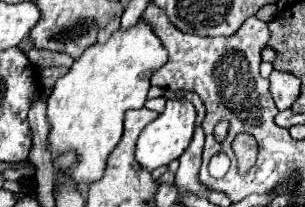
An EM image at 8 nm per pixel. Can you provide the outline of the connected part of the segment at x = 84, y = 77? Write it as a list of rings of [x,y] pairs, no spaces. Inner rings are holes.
[[[136,23],[128,31],[116,31],[104,45],[94,43],[84,51],[80,59],[74,61],[70,71],[60,77],[52,89],[52,95],[48,97],[48,123],[50,123],[50,133],[48,133],[48,151],[52,155],[64,155],[68,151],[76,153],[76,165],[70,169],[70,179],[84,187],[94,181],[100,181],[106,169],[106,161],[114,147],[120,143],[122,137],[122,121],[124,113],[128,109],[142,109],[146,103],[146,93],[150,89],[150,75],[164,65],[168,59],[166,49],[162,47],[160,39],[152,33],[150,25]]]

